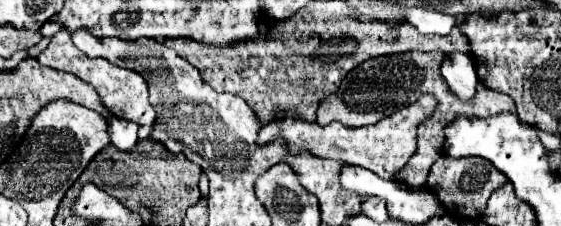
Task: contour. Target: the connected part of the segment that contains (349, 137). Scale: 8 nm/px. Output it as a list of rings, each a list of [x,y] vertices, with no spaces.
[[[423,94],[423,98],[419,98],[417,102],[393,112],[391,116],[381,118],[373,126],[363,126],[363,128],[345,128],[339,122],[319,126],[319,124],[303,122],[299,118],[285,118],[283,122],[271,122],[271,124],[263,126],[263,130],[259,134],[259,144],[265,144],[265,142],[269,142],[277,136],[283,136],[289,142],[289,152],[291,154],[307,150],[317,158],[357,162],[359,166],[377,172],[381,178],[391,180],[407,164],[409,156],[415,152],[417,128],[433,112],[435,112],[435,98],[431,98],[431,94]]]

